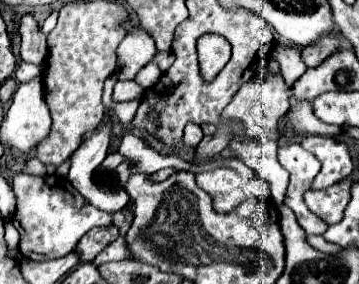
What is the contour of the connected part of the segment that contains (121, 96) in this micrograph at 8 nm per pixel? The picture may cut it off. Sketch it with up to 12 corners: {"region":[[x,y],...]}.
{"region":[[116,81],[112,99],[132,101],[142,95],[134,81]]}

